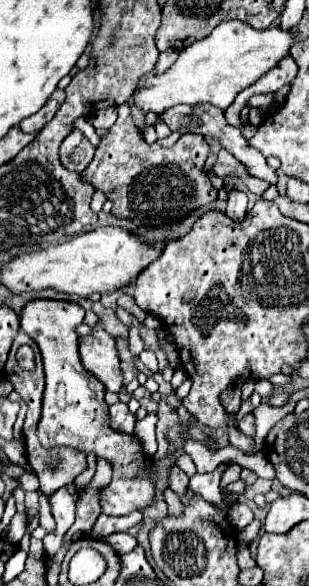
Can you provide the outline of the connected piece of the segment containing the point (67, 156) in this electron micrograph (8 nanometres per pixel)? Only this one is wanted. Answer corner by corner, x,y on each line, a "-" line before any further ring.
72,129
70,135
60,145
60,161
62,161
62,165
68,171
82,173
90,165
92,157
94,157
92,143
78,129

